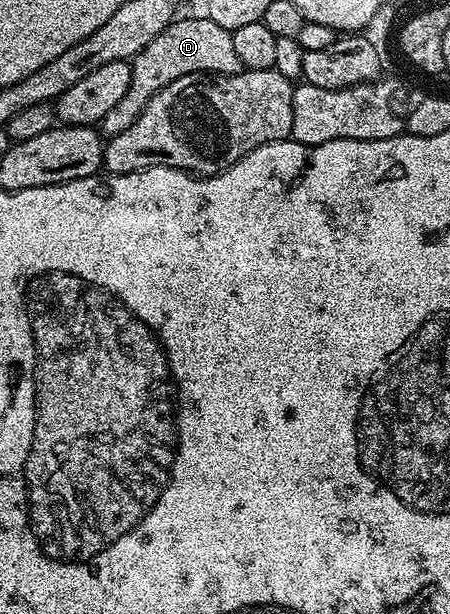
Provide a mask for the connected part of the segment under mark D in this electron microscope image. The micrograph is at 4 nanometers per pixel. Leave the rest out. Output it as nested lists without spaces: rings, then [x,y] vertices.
[[[206,16],[200,18],[177,17],[142,52],[138,52],[131,59],[132,75],[130,76],[130,88],[126,88],[126,96],[106,112],[106,116],[98,123],[99,129],[105,135],[111,136],[118,132],[126,132],[130,124],[134,124],[146,104],[157,94],[166,88],[166,84],[174,84],[182,76],[191,74],[238,74],[242,67],[237,54],[234,53],[234,40],[232,31],[214,24]]]

